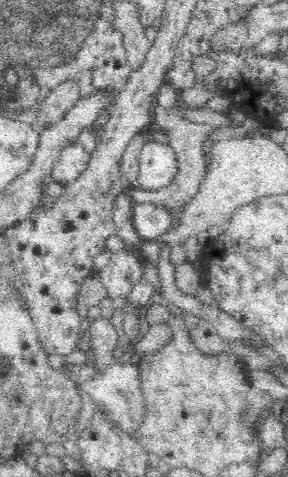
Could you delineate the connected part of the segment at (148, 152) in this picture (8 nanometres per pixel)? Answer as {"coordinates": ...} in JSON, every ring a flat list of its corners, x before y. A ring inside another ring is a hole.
{"coordinates":[[156,141,146,143,138,161,138,185,152,192,166,187,176,174,176,159,170,145]]}

